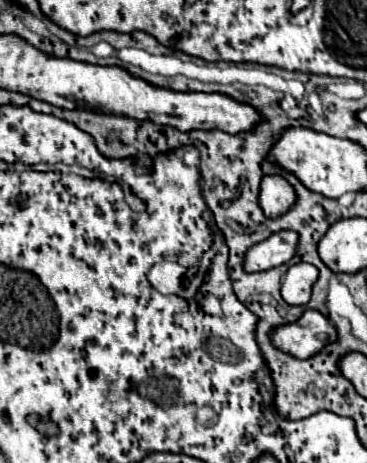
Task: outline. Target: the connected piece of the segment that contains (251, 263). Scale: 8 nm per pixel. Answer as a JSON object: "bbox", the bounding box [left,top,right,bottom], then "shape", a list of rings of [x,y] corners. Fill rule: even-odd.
{"bbox":[244,230,298,272],"shape":[[[292,230],[276,232],[270,238],[266,238],[266,242],[260,242],[246,252],[244,270],[246,272],[262,272],[262,270],[280,266],[296,254],[296,246],[298,246],[296,232],[292,232]]]}

